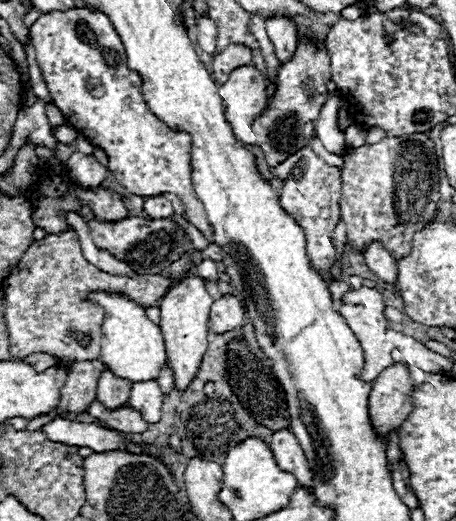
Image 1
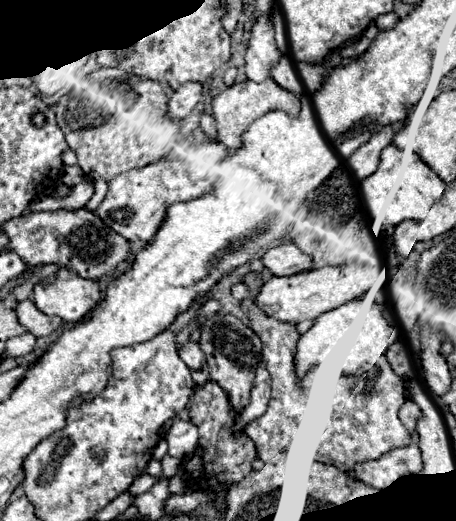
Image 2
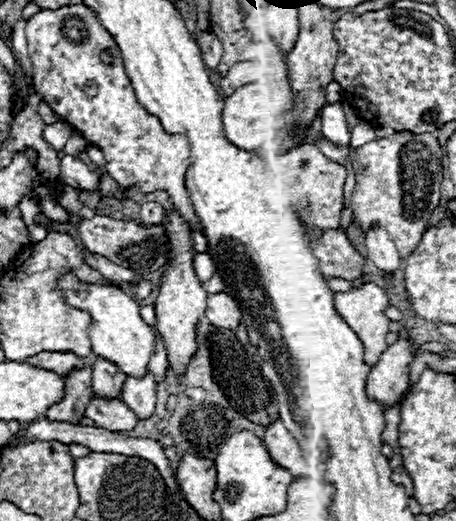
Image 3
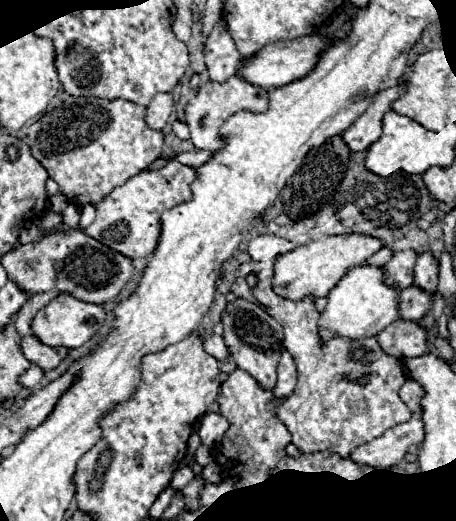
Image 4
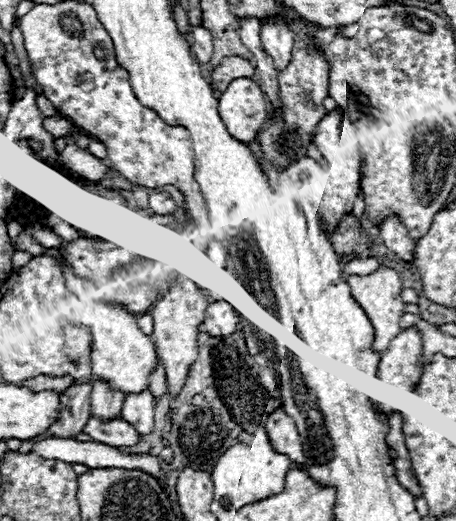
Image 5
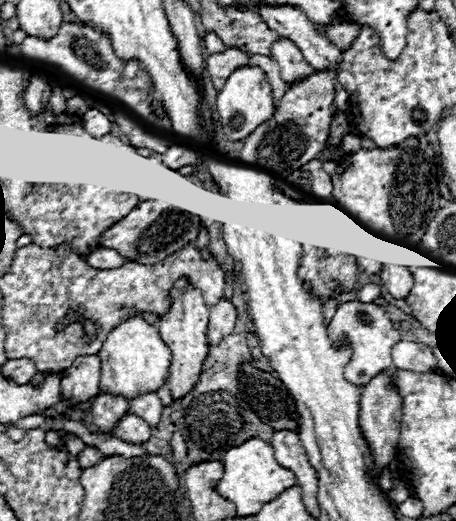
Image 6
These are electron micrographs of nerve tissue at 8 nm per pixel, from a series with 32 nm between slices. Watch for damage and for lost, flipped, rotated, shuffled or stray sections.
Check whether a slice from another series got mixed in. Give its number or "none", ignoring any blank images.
none

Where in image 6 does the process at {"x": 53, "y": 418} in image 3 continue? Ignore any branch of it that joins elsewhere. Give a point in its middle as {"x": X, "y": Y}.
{"x": 81, "y": 380}

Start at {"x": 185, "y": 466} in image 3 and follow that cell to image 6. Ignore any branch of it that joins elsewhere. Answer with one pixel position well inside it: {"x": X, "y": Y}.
{"x": 210, "y": 507}

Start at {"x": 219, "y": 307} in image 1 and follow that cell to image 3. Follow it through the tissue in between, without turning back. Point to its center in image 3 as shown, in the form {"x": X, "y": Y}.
{"x": 223, "y": 312}

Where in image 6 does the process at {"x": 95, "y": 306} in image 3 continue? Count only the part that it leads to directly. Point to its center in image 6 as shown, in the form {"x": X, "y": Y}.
{"x": 134, "y": 359}

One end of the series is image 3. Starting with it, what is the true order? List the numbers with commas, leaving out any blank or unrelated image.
3, 5, 1, 2, 4, 6

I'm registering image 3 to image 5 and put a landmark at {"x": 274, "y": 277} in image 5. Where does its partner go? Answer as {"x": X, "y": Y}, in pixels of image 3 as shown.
{"x": 268, "y": 282}

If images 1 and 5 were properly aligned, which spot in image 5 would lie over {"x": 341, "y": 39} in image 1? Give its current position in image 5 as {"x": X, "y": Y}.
{"x": 339, "y": 56}

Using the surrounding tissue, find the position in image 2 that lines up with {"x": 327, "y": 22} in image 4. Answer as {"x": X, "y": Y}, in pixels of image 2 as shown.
{"x": 345, "y": 46}

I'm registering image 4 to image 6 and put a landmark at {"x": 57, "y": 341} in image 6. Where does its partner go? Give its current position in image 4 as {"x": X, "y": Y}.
{"x": 376, "y": 378}

